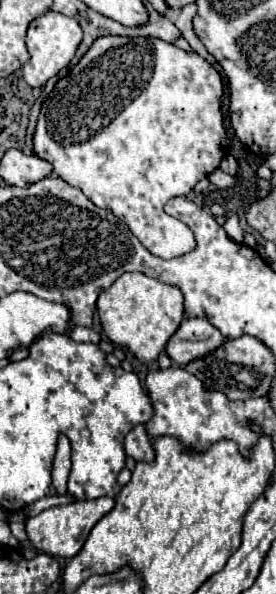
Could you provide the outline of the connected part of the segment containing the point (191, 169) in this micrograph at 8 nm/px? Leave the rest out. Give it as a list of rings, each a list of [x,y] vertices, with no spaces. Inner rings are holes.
[[[103,36],[99,40],[95,40],[95,44],[89,48],[89,52],[79,60],[77,66],[71,68],[71,72],[61,78],[57,82],[57,86],[53,88],[53,92],[47,96],[47,100],[43,102],[41,108],[41,116],[39,116],[39,124],[35,130],[35,138],[33,138],[33,146],[35,146],[35,154],[49,162],[53,166],[53,172],[63,178],[67,184],[77,186],[83,190],[83,194],[97,206],[97,208],[105,208],[109,212],[113,212],[121,222],[125,222],[129,226],[129,230],[141,240],[141,244],[155,256],[159,258],[175,258],[181,254],[187,254],[189,250],[195,248],[195,240],[193,240],[193,232],[187,228],[187,224],[183,224],[181,220],[167,216],[163,212],[163,204],[173,198],[173,196],[187,196],[193,186],[209,176],[221,162],[221,158],[227,152],[227,132],[223,126],[223,110],[221,110],[221,98],[223,98],[223,80],[219,76],[219,72],[205,62],[201,56],[197,56],[195,52],[183,52],[173,44],[167,44],[163,40],[157,38],[123,38],[123,36]],[[61,84],[71,84],[67,90],[61,92]]]

